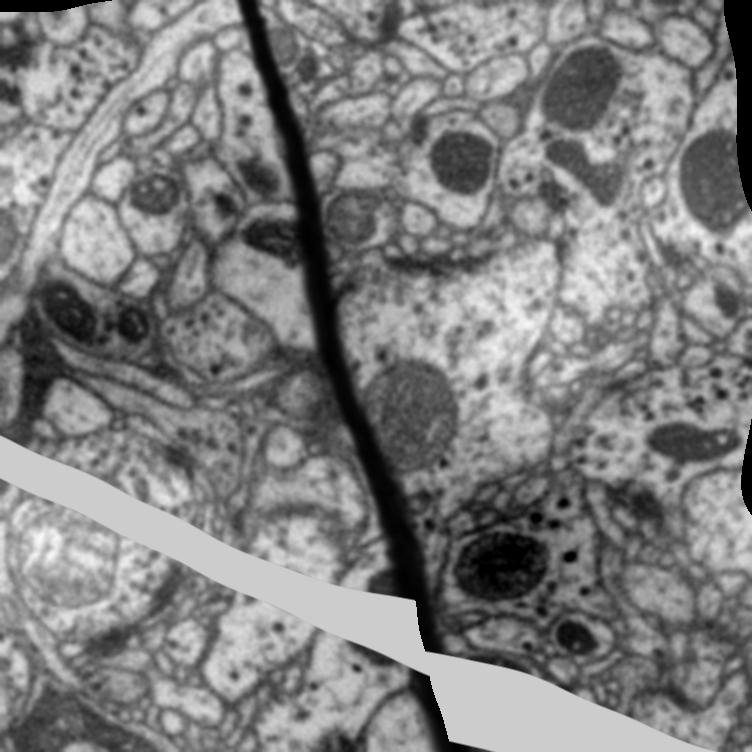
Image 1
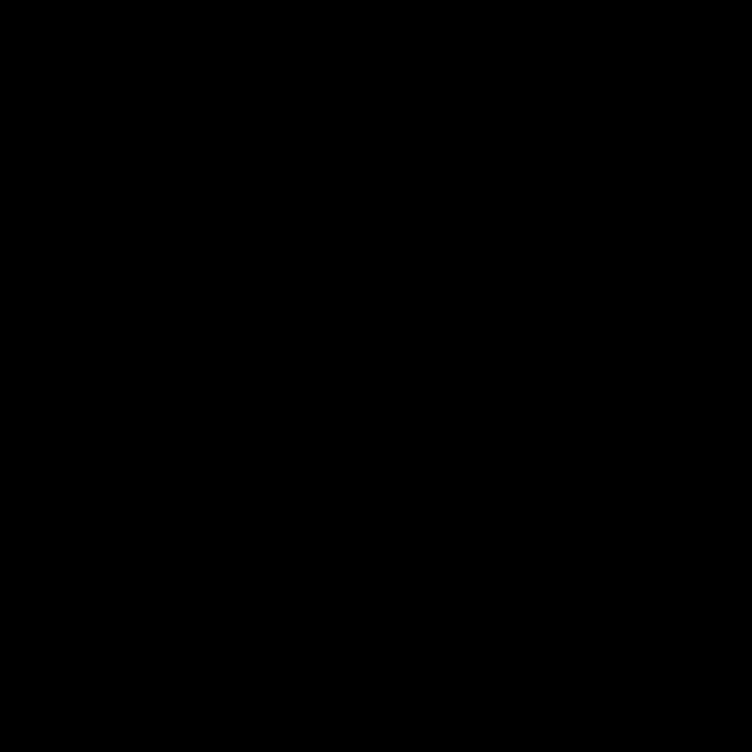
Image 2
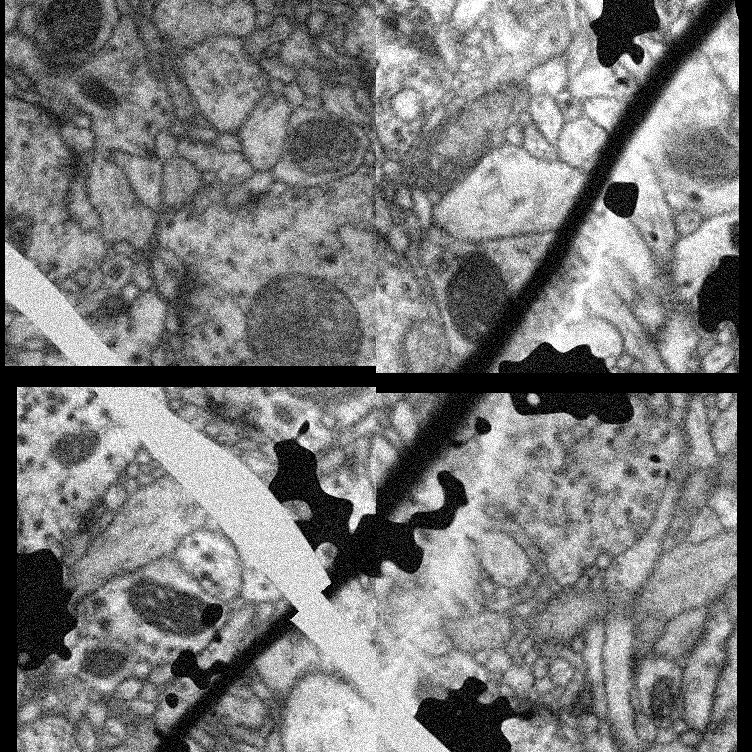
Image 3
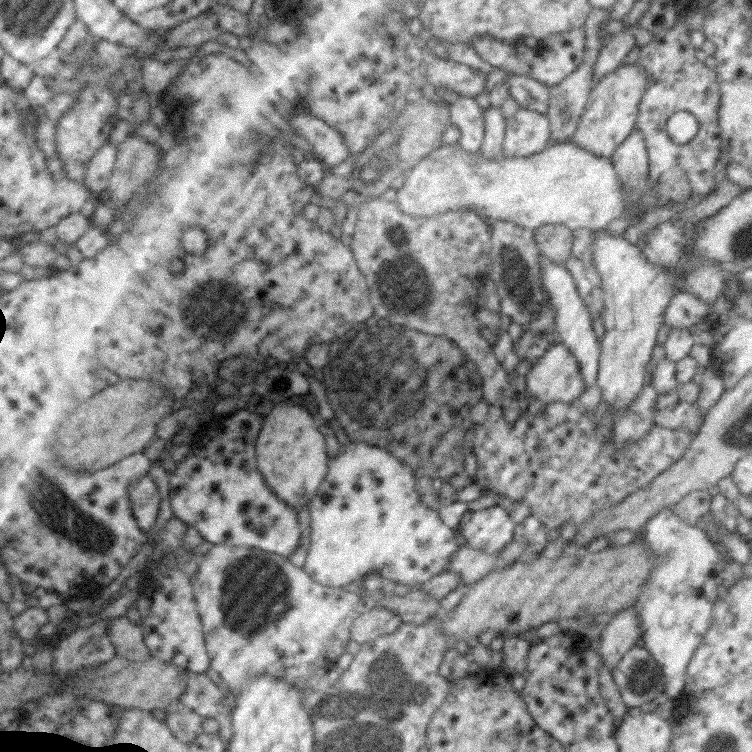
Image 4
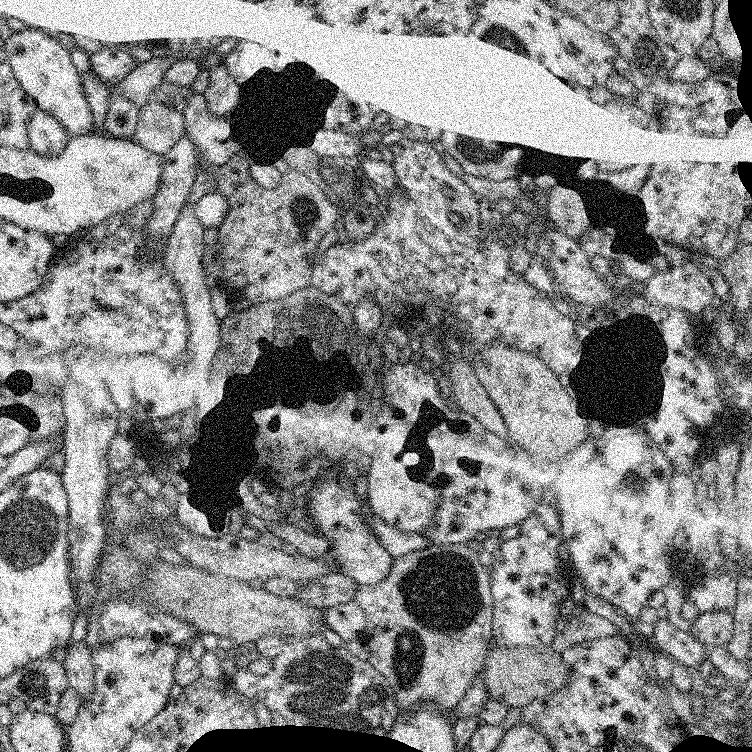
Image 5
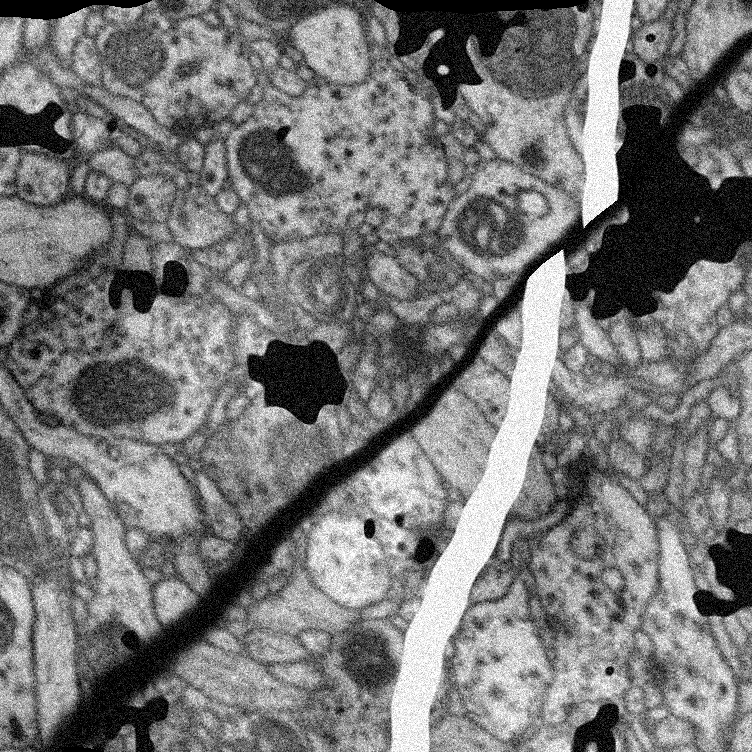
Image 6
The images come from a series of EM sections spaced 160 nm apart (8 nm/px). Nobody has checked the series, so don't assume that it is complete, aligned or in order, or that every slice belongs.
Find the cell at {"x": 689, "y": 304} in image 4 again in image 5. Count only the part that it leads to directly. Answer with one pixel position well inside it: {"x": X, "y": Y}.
{"x": 105, "y": 297}

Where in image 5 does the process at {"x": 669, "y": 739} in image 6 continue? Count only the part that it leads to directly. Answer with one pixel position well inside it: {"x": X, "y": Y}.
{"x": 715, "y": 628}

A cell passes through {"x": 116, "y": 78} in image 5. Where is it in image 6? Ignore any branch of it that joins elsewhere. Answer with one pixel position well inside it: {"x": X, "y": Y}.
{"x": 90, "y": 135}

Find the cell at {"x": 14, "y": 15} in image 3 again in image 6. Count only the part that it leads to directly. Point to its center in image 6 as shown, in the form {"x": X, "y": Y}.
{"x": 747, "y": 92}

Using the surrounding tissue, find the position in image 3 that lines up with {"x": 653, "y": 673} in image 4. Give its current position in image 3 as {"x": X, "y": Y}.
{"x": 692, "y": 698}

